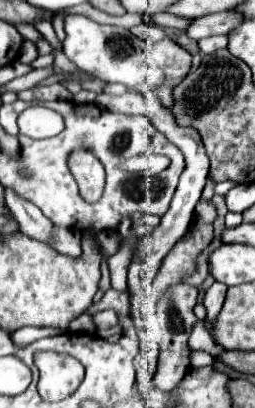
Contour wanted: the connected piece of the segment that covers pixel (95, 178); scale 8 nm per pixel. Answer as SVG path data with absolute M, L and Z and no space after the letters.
M79 150L71 154L69 168L79 184L81 198L91 204L97 202L105 188L105 172L103 172L101 162L97 162L97 158L91 152Z

